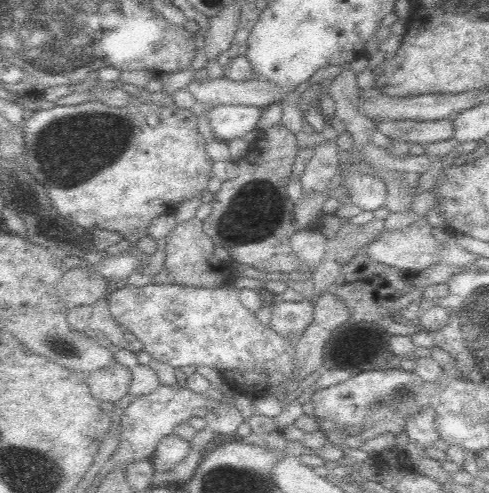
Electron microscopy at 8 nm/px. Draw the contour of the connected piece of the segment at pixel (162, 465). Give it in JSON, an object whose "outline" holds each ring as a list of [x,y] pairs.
{"outline":[[[170,433],[165,436],[157,446],[157,450],[152,460],[155,471],[169,472],[178,465],[191,451],[189,438],[184,438],[176,434]]]}

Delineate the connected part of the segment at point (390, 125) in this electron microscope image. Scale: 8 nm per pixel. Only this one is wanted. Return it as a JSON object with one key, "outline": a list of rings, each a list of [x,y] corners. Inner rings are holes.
{"outline":[[[448,118],[426,122],[380,119],[377,128],[391,140],[399,139],[410,145],[426,146],[432,142],[451,140],[454,134],[454,123]]]}

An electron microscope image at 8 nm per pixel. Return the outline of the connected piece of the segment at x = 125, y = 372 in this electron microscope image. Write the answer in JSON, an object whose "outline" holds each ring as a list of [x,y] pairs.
{"outline":[[[114,358],[108,366],[92,370],[88,384],[94,398],[118,403],[125,394],[129,394],[131,380],[131,369],[118,363]]]}

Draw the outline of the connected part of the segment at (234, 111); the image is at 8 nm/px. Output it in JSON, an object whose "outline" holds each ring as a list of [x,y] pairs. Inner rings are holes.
{"outline":[[[228,105],[212,107],[206,113],[207,121],[216,138],[233,140],[243,138],[247,133],[258,130],[264,108],[256,106]]]}

